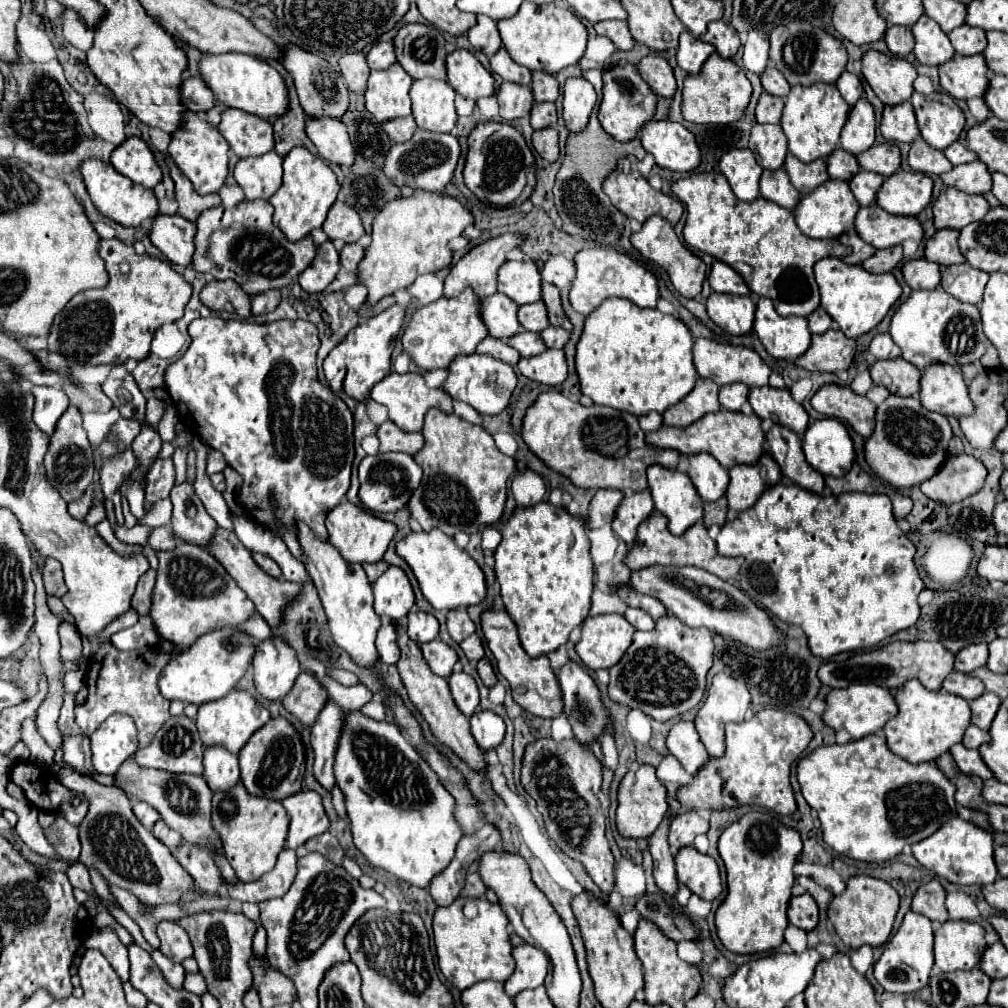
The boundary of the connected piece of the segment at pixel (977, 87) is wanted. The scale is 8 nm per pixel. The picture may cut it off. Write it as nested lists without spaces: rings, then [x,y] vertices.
[[[955,54],[949,62],[939,66],[939,84],[941,88],[959,100],[969,100],[985,94],[987,66],[981,54],[959,56]]]

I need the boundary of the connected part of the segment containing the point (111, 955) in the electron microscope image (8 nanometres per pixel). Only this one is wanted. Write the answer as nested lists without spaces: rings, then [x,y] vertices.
[[[111,926],[109,928],[101,928],[97,932],[91,932],[91,936],[85,940],[85,946],[99,950],[109,960],[109,964],[119,974],[119,978],[123,982],[129,980],[127,948],[121,944],[121,940],[117,938],[117,934],[115,934],[115,930]]]

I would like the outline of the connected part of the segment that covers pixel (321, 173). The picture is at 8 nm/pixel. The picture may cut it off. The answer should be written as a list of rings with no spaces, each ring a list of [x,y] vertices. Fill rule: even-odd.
[[[293,148],[285,158],[283,158],[283,186],[269,198],[271,206],[275,208],[273,214],[273,224],[291,240],[297,242],[313,228],[321,228],[325,222],[325,216],[329,208],[333,206],[339,184],[333,174],[333,170],[317,156],[313,156],[307,148]]]

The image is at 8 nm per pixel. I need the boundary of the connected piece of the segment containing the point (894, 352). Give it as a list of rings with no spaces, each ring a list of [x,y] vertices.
[[[877,334],[873,340],[871,340],[871,346],[869,346],[871,354],[875,358],[883,358],[883,356],[901,356],[901,348],[893,342],[893,338],[889,334]]]

